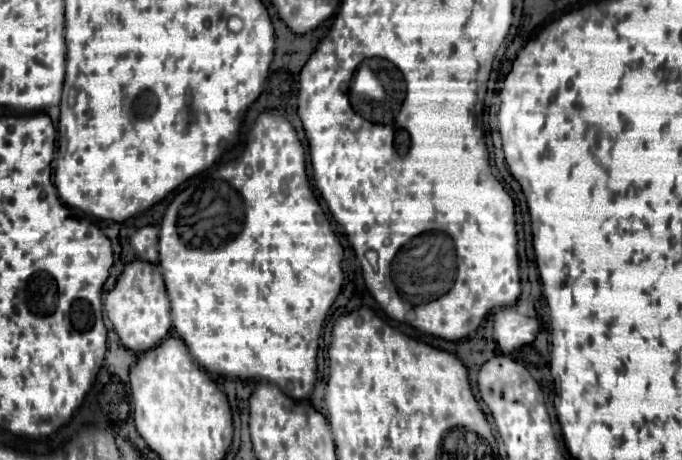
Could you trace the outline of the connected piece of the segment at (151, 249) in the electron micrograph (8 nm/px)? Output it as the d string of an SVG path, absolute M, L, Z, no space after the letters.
M142 227L130 237L130 245L140 261L158 263L158 229Z

